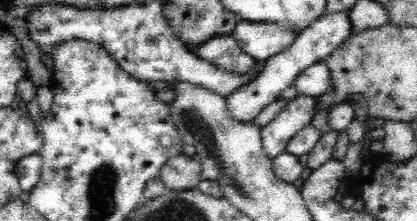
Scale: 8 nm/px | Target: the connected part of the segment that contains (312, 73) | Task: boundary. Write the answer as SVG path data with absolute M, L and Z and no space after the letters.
M318 62L306 67L294 82L298 96L318 98L327 94L333 86L331 70L325 62Z

